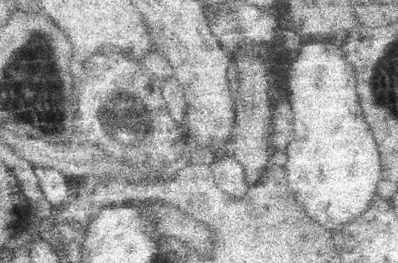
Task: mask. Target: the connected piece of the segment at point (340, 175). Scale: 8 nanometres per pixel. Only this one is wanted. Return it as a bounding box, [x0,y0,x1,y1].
[286,41,380,229]

